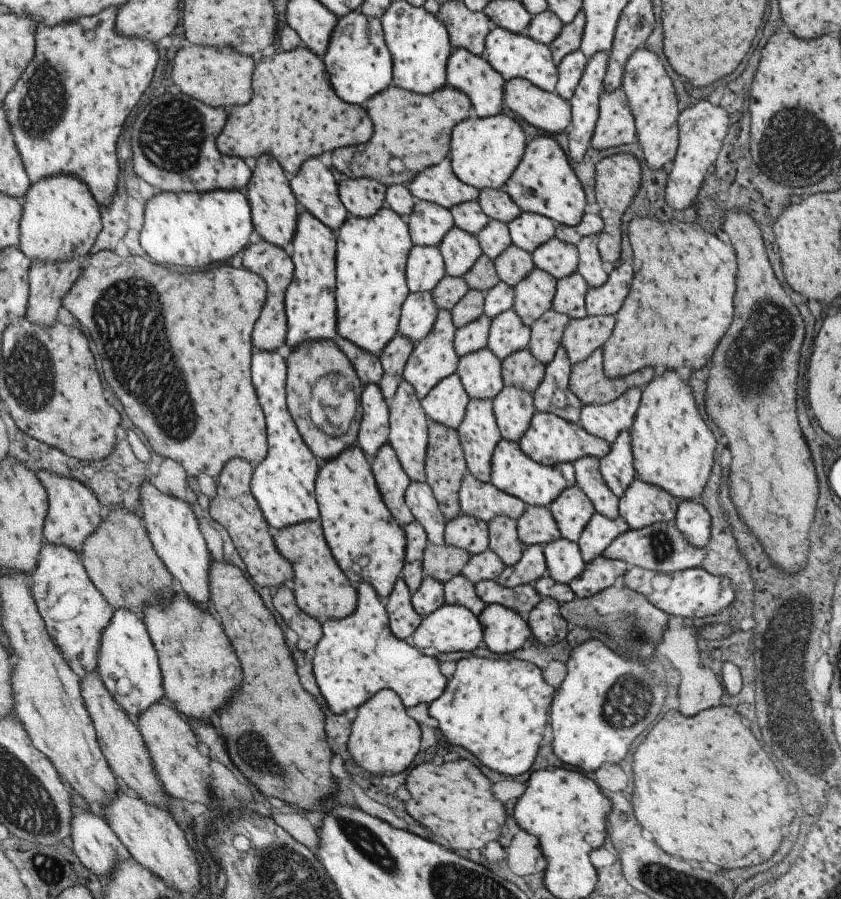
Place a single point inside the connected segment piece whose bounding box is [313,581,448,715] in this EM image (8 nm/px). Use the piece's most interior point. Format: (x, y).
(357, 656)

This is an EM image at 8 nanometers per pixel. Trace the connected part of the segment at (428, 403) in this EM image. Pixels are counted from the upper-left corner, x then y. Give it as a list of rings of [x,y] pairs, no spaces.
[[[456,372],[437,382],[421,400],[421,405],[430,420],[457,430],[463,421],[469,399]]]

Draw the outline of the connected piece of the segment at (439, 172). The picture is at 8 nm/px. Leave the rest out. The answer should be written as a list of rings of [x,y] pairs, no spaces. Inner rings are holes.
[[[450,156],[418,173],[406,185],[416,200],[430,201],[447,209],[479,198],[475,186],[462,182],[454,174]]]

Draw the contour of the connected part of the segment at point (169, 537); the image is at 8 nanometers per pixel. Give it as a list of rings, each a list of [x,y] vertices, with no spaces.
[[[143,482],[139,489],[142,519],[144,527],[147,530],[148,536],[152,541],[153,547],[156,549],[157,555],[162,559],[170,574],[175,578],[179,590],[184,592],[189,599],[197,607],[202,610],[208,608],[208,600],[210,600],[211,592],[208,588],[209,570],[213,561],[204,536],[198,527],[198,518],[195,515],[193,508],[182,499],[164,494],[160,489],[155,487],[152,482]]]

